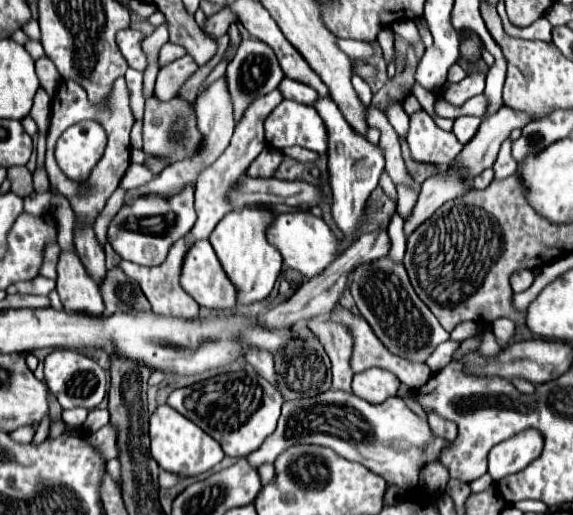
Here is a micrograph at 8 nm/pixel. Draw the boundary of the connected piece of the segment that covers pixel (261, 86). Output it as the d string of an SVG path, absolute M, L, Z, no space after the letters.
M246 39L240 43L236 57L228 63L226 77L228 77L228 87L230 87L232 105L234 105L234 119L238 121L250 101L254 101L258 95L270 93L272 89L276 89L280 85L280 81L284 79L284 71L280 67L274 51L266 43L256 41L256 39Z

